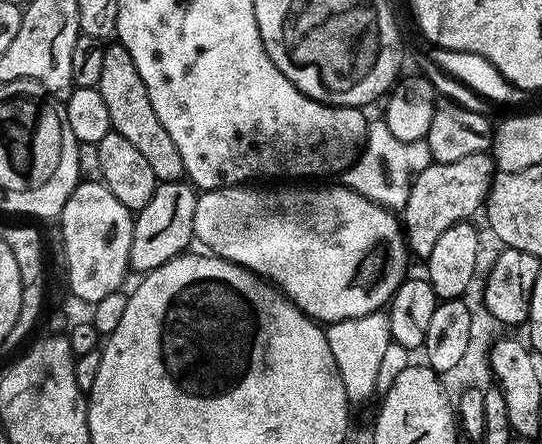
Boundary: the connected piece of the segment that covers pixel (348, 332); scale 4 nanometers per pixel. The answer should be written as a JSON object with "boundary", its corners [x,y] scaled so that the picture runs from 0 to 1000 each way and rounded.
{"boundary":[[[714,703],[668,709],[661,718],[614,723],[603,734],[601,748],[609,800],[616,800],[616,818],[624,818],[624,845],[631,854],[631,872],[638,872],[644,905],[657,914],[683,901],[694,885],[697,824],[705,818],[712,782],[727,773]]]}

